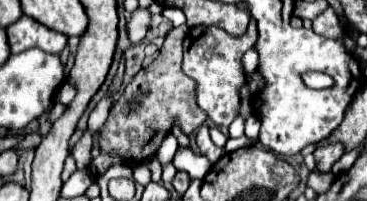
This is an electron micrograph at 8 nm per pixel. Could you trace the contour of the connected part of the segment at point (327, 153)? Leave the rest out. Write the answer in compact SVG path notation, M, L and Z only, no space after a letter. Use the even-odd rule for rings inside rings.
M333 143L329 147L317 147L313 155L319 173L329 173L331 167L335 165L335 161L339 161L339 157L343 153L345 153L345 149L341 147L341 143Z

